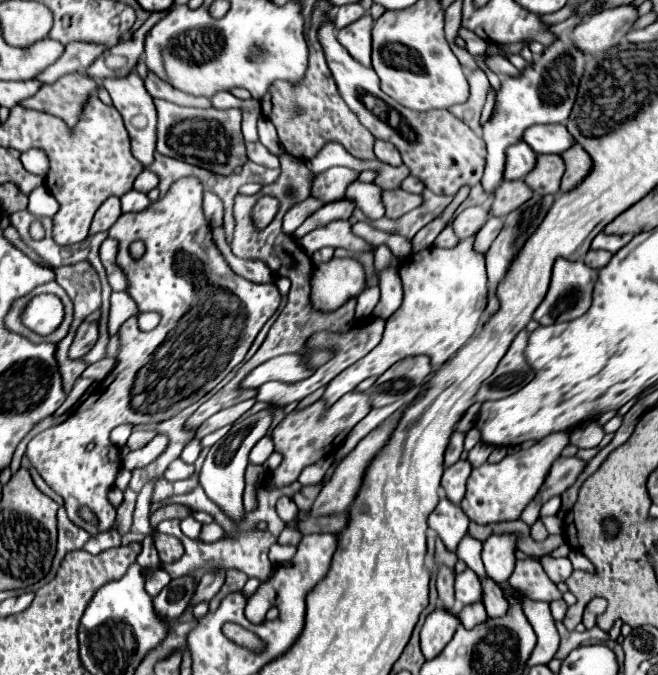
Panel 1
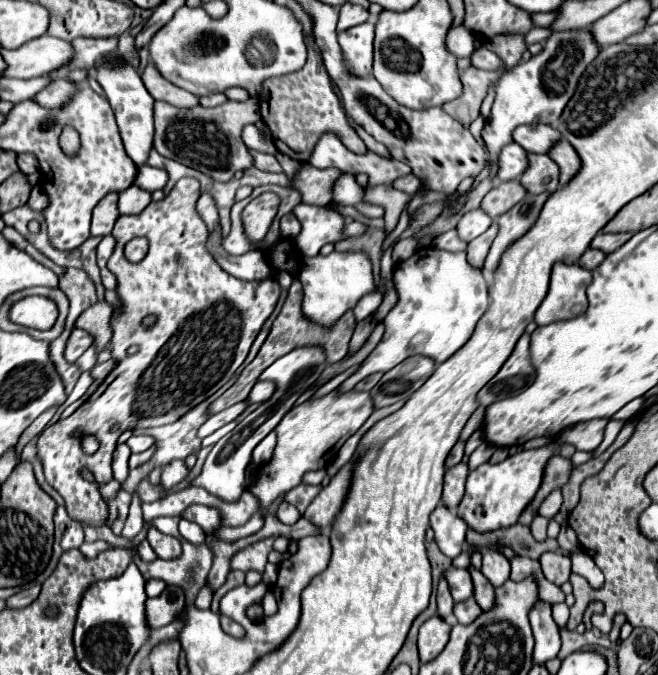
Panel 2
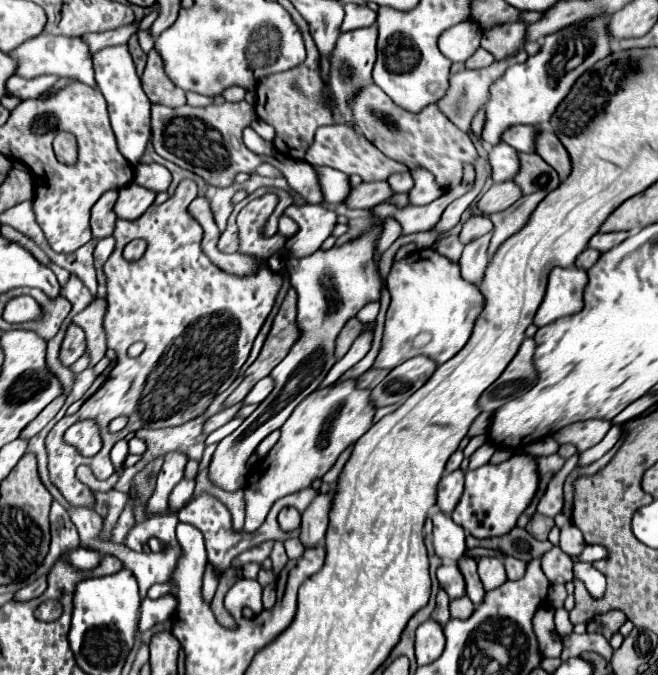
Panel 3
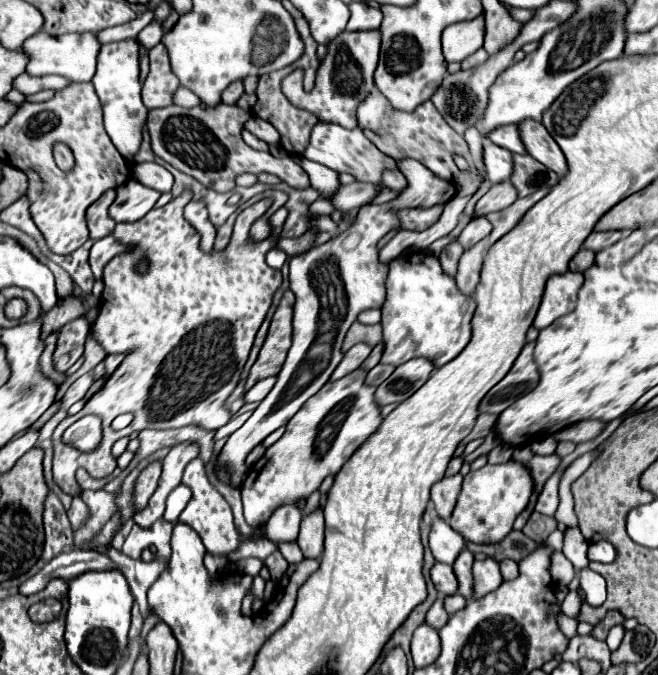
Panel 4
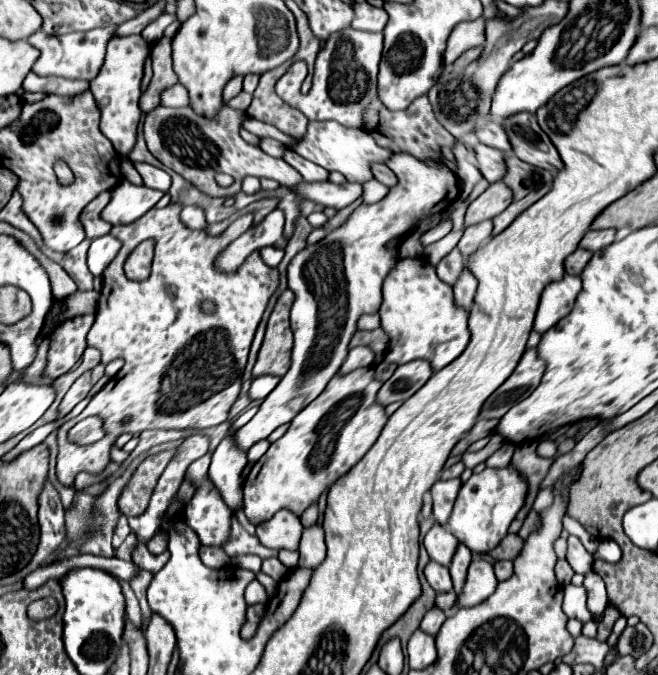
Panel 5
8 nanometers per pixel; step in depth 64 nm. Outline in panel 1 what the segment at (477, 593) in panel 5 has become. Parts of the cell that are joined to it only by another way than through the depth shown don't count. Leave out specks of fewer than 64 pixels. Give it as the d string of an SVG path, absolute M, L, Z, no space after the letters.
M504 534L504 536L490 536L484 542L482 560L486 574L496 582L502 584L508 580L514 568L514 552L516 552L516 536Z

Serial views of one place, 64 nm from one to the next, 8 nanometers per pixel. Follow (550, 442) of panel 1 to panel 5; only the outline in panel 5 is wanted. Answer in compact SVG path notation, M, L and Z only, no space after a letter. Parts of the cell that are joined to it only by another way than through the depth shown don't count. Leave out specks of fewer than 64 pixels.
M512 466L508 468L484 468L480 474L472 474L470 480L460 488L458 498L454 502L454 510L448 520L448 530L470 548L472 554L488 554L494 550L500 540L506 536L510 522L522 508L526 498L526 484L512 472Z

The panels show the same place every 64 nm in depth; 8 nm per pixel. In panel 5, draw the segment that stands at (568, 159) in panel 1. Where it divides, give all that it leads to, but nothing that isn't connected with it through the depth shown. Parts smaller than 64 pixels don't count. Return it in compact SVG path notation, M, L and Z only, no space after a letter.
M518 112L500 120L500 124L508 134L508 140L516 158L550 172L556 172L562 168L558 150L538 126L534 114Z

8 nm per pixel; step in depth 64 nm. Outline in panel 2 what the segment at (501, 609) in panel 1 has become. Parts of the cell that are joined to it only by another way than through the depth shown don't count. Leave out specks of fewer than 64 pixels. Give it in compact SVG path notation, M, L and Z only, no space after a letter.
M468 566L468 572L470 572L472 584L474 584L474 600L478 602L478 606L482 610L490 608L494 604L494 588L492 588L492 584L488 584L488 580L484 580L482 572L476 570L474 566Z

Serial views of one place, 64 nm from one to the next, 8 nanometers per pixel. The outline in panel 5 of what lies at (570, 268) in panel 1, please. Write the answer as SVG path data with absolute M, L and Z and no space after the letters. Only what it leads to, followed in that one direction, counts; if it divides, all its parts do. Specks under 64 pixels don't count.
M566 274L562 280L548 284L546 290L542 292L534 330L538 334L544 334L550 328L554 328L564 316L568 316L574 308L574 302L576 302L576 296L580 294L580 290L582 290L580 276Z

